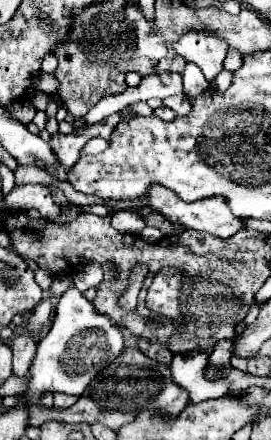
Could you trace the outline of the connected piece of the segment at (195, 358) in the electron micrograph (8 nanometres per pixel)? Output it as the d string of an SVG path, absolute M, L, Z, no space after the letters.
M186 353L174 355L170 371L178 387L188 391L188 403L198 403L206 399L219 398L228 393L228 381L208 381L204 377L208 357L206 353Z

